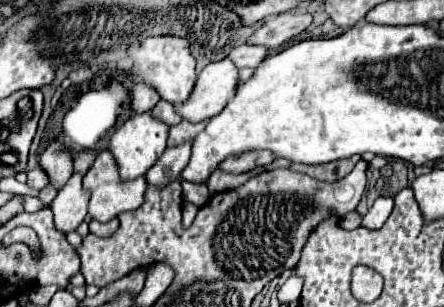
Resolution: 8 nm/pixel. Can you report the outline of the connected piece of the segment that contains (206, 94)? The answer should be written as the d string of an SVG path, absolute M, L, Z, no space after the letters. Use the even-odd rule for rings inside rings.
M228 58L212 62L198 74L188 100L174 106L174 110L192 124L204 122L226 106L226 100L234 96L236 86L238 68Z

